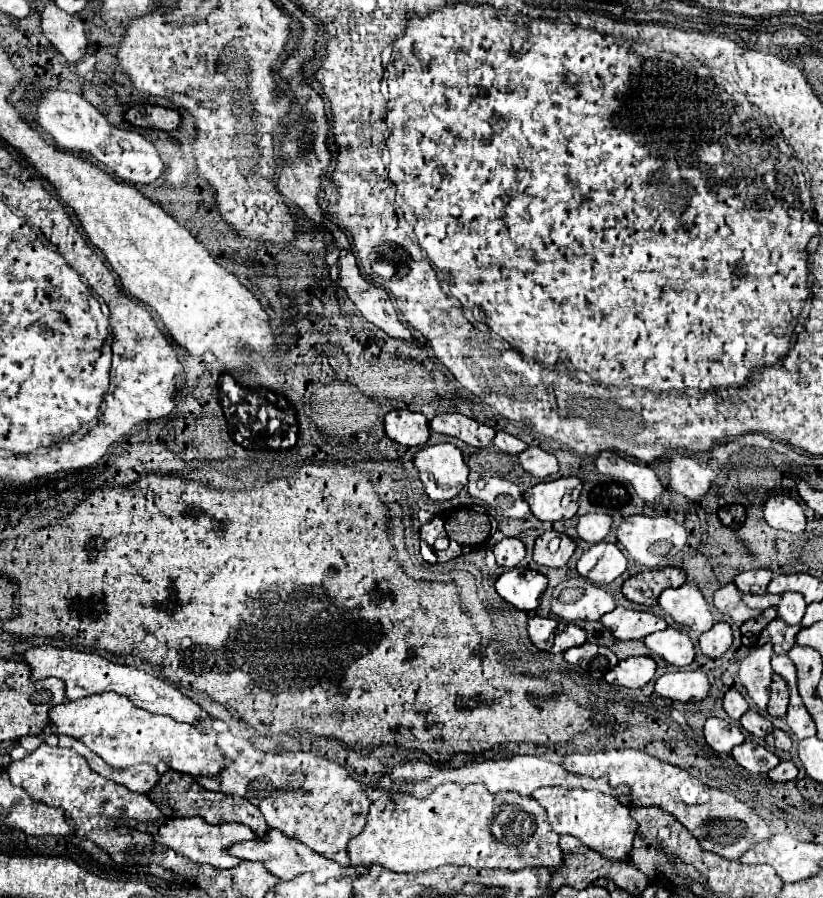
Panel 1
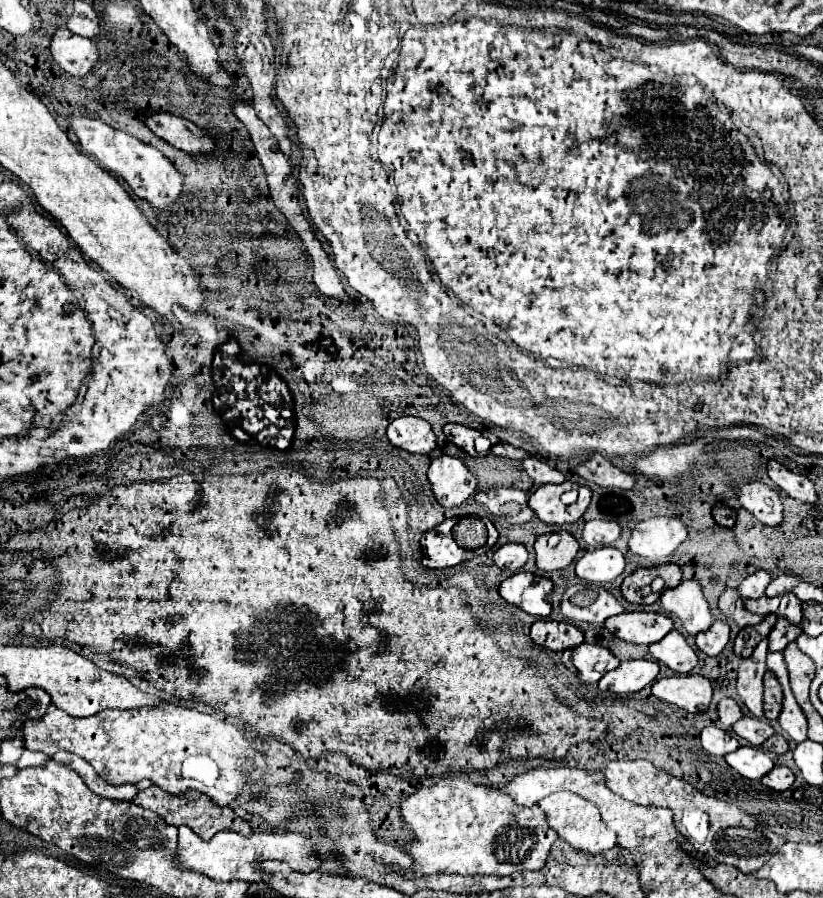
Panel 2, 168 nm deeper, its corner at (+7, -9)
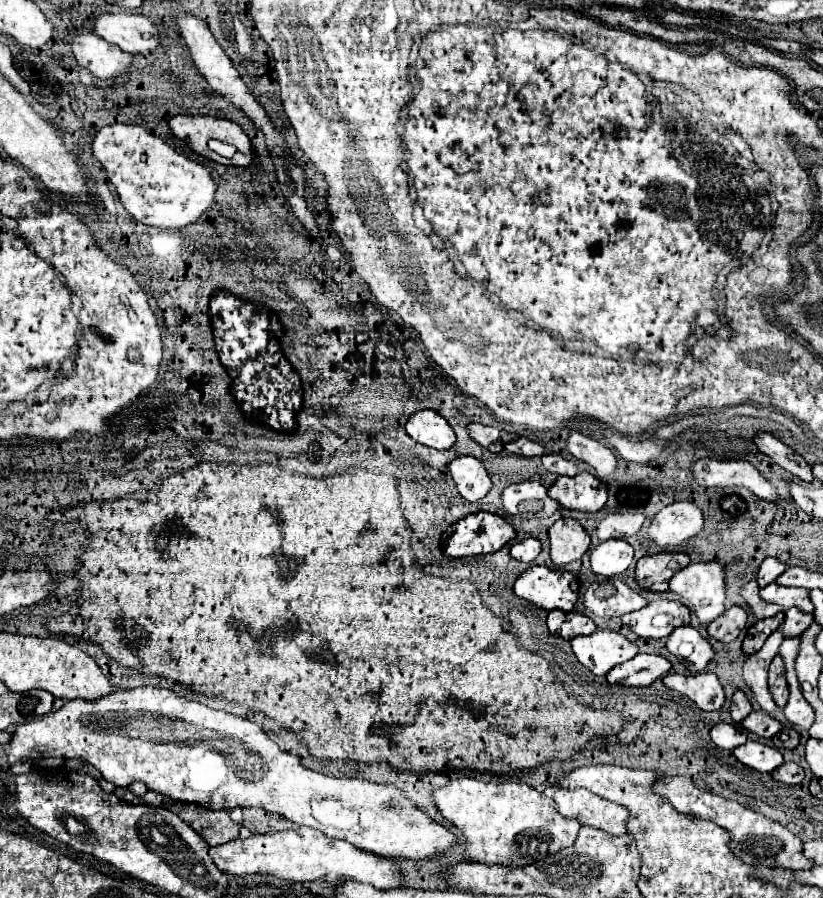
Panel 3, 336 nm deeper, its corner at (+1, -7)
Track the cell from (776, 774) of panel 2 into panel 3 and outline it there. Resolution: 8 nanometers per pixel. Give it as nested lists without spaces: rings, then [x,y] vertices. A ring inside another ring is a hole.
[[[783,763],[773,771],[773,779],[787,785],[797,785],[803,781],[803,777],[805,777],[805,771],[797,763]]]

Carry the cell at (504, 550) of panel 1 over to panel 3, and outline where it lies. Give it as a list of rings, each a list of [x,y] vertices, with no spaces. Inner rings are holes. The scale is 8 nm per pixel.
[[[533,537],[523,539],[511,547],[511,557],[515,557],[517,561],[531,563],[539,553],[541,553],[541,543],[539,539],[533,539]]]

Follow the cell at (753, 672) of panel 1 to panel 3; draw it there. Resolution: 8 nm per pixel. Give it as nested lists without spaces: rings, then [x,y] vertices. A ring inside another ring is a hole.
[[[781,629],[773,631],[769,635],[769,639],[765,641],[765,645],[757,653],[747,657],[745,667],[743,667],[743,677],[745,677],[747,687],[755,693],[757,703],[769,715],[773,715],[777,711],[777,705],[767,687],[767,669],[769,669],[769,663],[773,661],[773,657],[779,653],[779,645],[783,643],[783,639],[785,637],[783,637]]]

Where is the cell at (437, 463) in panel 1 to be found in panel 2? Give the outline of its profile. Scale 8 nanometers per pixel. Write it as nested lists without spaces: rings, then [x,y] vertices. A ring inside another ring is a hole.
[[[439,455],[431,461],[427,479],[437,503],[443,507],[461,505],[477,489],[477,481],[469,473],[465,463],[449,455]]]

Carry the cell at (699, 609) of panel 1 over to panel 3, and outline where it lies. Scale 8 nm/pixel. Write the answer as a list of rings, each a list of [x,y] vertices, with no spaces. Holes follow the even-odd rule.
[[[717,561],[689,563],[685,569],[679,569],[669,583],[669,591],[677,593],[679,599],[697,613],[701,623],[711,623],[725,611],[725,571]]]

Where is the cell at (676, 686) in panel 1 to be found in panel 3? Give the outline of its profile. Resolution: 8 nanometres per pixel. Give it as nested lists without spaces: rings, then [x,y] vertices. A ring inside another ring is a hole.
[[[667,673],[663,683],[669,689],[679,691],[689,697],[703,711],[719,711],[725,701],[725,691],[715,673],[699,673],[699,675],[679,675]]]

